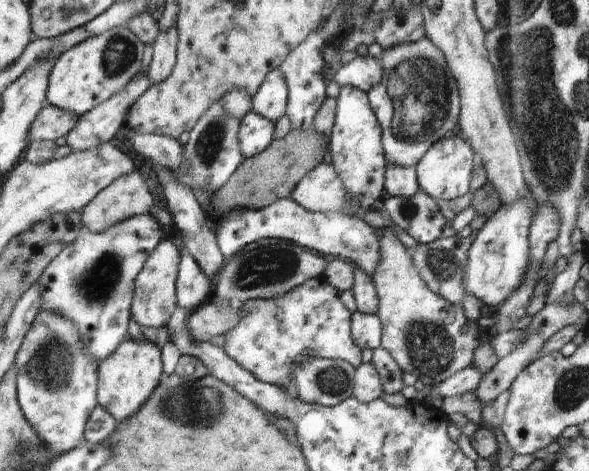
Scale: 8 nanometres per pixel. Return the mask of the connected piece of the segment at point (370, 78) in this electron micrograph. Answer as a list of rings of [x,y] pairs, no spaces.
[[[356,57],[335,74],[340,87],[349,85],[366,93],[377,87],[383,80],[384,68],[377,57]]]

